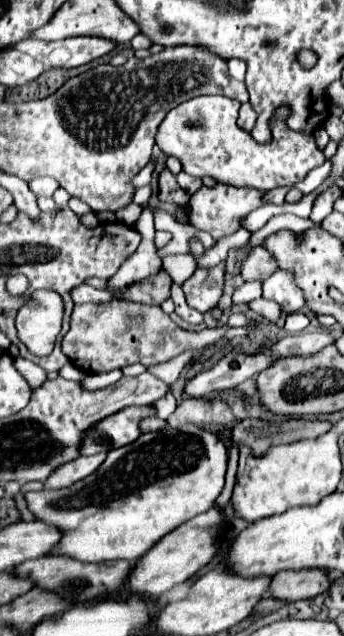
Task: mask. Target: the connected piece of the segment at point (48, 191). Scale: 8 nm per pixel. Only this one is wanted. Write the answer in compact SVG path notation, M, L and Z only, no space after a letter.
M36 178L30 182L30 188L36 196L52 196L56 192L58 184L52 178Z

